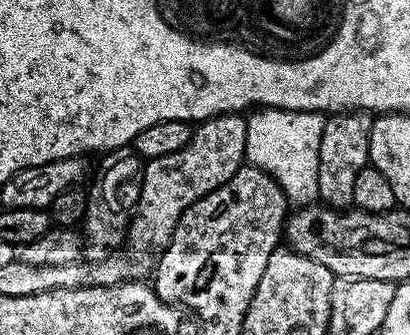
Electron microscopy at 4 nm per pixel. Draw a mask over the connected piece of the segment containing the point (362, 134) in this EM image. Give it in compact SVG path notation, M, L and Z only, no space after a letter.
M343 112L331 114L324 124L324 136L320 136L320 180L318 197L335 210L354 206L352 191L356 175L370 161L370 129L374 118L366 112Z

